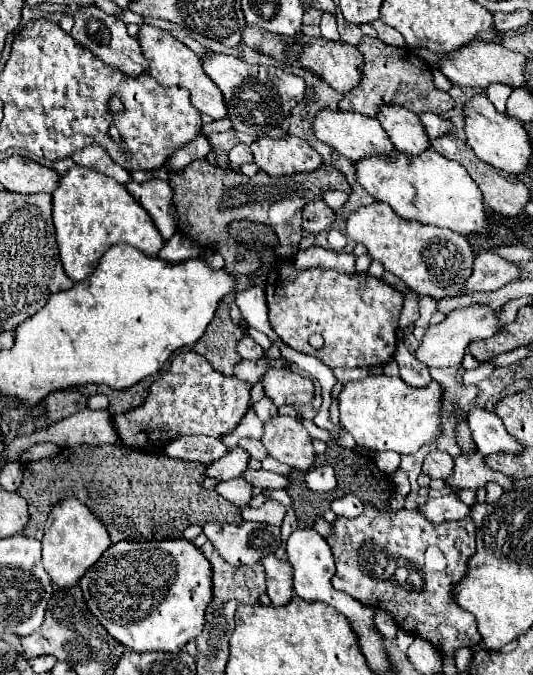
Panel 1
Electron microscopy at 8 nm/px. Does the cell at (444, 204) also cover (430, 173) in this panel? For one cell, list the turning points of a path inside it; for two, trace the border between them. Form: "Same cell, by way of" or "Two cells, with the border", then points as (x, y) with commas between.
Same cell, by way of (442, 189)

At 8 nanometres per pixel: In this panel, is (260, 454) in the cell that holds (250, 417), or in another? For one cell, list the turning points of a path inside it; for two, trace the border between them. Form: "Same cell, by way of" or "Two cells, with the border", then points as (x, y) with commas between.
Two cells, with the border (238, 445), (239, 440), (241, 440), (241, 438), (254, 438), (255, 440), (261, 441)

